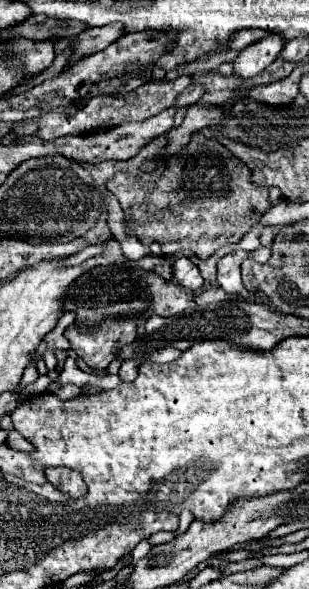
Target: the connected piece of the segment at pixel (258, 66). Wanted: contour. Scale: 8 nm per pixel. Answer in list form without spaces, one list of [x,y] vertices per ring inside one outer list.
[[[272,33],[272,35],[264,37],[262,41],[242,49],[238,59],[234,61],[234,73],[244,79],[258,75],[278,57],[284,43],[286,43],[284,37],[278,37],[276,33]]]

